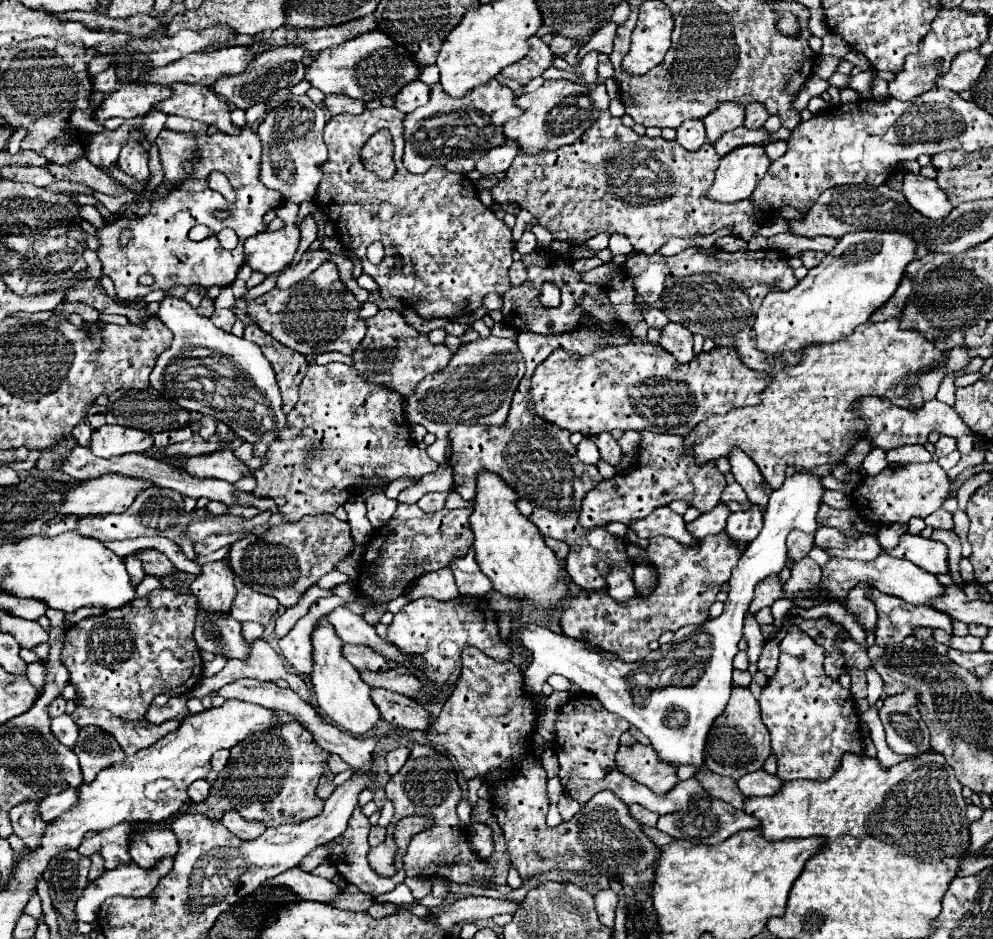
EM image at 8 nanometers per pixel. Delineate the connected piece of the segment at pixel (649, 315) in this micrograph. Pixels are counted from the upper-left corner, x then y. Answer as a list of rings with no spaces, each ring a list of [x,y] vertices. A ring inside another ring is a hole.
[[[644,307],[642,309],[642,315],[648,323],[648,327],[658,327],[658,329],[664,329],[668,325],[668,317],[660,311],[660,309],[654,309],[654,307]]]

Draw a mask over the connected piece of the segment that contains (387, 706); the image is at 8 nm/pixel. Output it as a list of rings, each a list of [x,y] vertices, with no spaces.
[[[372,689],[372,701],[378,707],[384,721],[408,731],[428,731],[430,713],[424,705],[408,699],[406,695],[386,689]]]

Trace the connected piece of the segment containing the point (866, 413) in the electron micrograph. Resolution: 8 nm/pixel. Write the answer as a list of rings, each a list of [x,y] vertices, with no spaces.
[[[864,397],[856,403],[856,413],[860,413],[860,417],[864,417],[864,421],[868,423],[866,437],[872,441],[874,447],[880,447],[884,451],[896,449],[902,445],[924,445],[930,431],[938,431],[942,435],[954,437],[958,441],[960,453],[970,453],[974,447],[974,433],[966,427],[952,407],[938,401],[938,399],[924,403],[922,409],[912,413],[908,409],[900,409],[900,407],[892,405],[892,401],[888,401],[884,397]]]

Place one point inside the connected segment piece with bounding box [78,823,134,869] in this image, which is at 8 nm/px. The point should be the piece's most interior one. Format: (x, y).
(112, 844)

